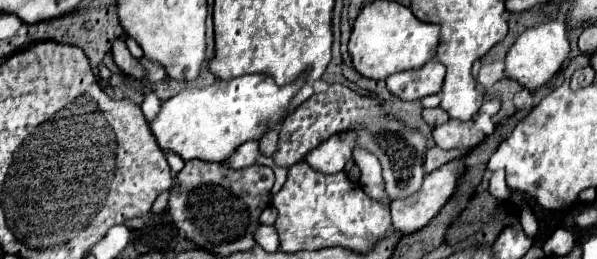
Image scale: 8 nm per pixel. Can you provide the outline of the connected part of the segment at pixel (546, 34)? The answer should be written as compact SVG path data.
M544 22L534 28L528 28L518 36L518 40L512 44L512 48L506 54L506 68L504 76L510 80L516 80L528 90L536 90L552 80L552 76L562 68L564 60L568 58L570 44L566 38L566 28L554 28L554 22Z

